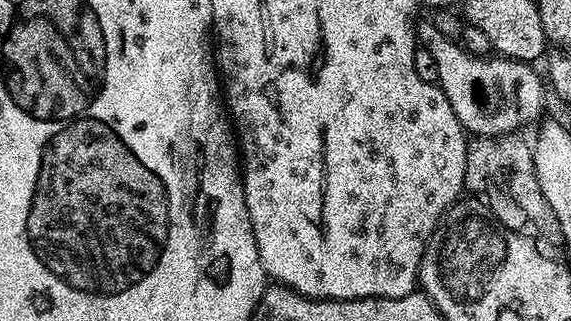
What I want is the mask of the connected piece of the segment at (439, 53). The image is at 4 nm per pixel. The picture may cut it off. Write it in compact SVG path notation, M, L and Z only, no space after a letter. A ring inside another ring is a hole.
M427 17L416 22L415 33L418 46L432 55L439 74L439 88L445 97L449 97L449 105L453 105L453 113L457 113L457 121L461 121L464 131L475 137L514 135L522 132L526 123L536 118L535 123L543 115L549 87L544 76L534 71L536 68L532 64L469 53L462 42L439 33Z

